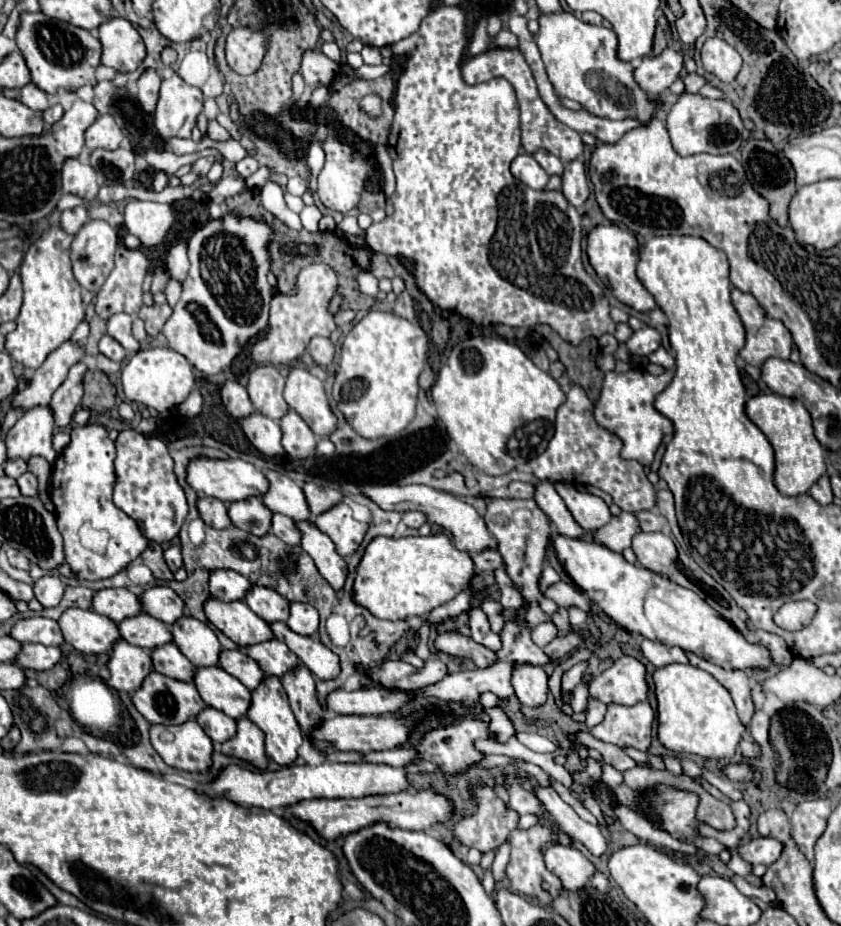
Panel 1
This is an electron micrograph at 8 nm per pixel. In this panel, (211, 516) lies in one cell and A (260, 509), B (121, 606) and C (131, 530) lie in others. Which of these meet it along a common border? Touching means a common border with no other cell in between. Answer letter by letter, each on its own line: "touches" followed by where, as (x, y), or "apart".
A: touches (229, 515)
B: apart
C: apart

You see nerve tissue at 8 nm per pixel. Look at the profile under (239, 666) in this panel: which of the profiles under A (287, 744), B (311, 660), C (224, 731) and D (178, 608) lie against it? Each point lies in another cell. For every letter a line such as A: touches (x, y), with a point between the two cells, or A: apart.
A: touches (260, 684)
B: apart
C: apart
D: apart

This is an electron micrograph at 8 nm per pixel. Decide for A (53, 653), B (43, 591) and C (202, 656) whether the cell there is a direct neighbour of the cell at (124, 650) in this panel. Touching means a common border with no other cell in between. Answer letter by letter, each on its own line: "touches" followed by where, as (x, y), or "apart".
A: apart
B: apart
C: apart

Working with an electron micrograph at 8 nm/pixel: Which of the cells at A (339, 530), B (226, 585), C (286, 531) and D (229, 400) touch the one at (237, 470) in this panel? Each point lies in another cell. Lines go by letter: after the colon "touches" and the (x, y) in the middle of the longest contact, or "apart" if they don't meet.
A: apart
B: apart
C: apart
D: apart

